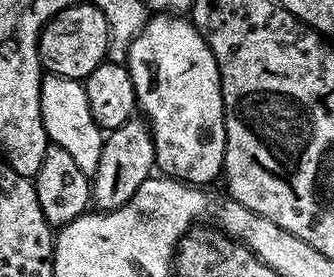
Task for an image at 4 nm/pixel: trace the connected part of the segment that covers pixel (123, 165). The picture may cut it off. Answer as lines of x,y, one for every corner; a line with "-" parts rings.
134,119
123,123
123,127
108,130
103,151
99,151
99,167
91,174
92,204
101,211
123,207
154,172
156,160
153,136
144,120

